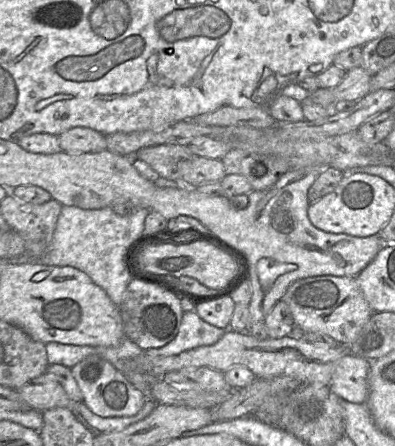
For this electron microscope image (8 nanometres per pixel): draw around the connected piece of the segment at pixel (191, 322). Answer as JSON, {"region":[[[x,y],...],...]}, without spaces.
{"region":[[[196,311],[184,312],[176,337],[168,344],[147,351],[151,356],[174,356],[202,346],[215,344],[226,330],[215,327],[202,320]]]}

